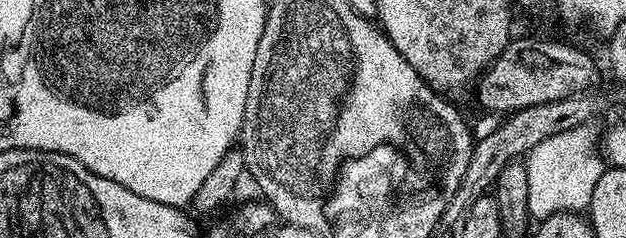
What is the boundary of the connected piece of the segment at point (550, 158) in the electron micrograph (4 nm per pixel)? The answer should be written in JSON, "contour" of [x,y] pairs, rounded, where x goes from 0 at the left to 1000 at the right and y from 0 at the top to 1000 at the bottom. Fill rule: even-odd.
{"contour":[[[949,521],[923,525],[896,567],[877,567],[843,643],[839,689],[845,718],[845,887],[848,912],[866,920],[891,891],[930,899],[942,882],[947,786],[966,706],[960,655],[960,559]]]}

